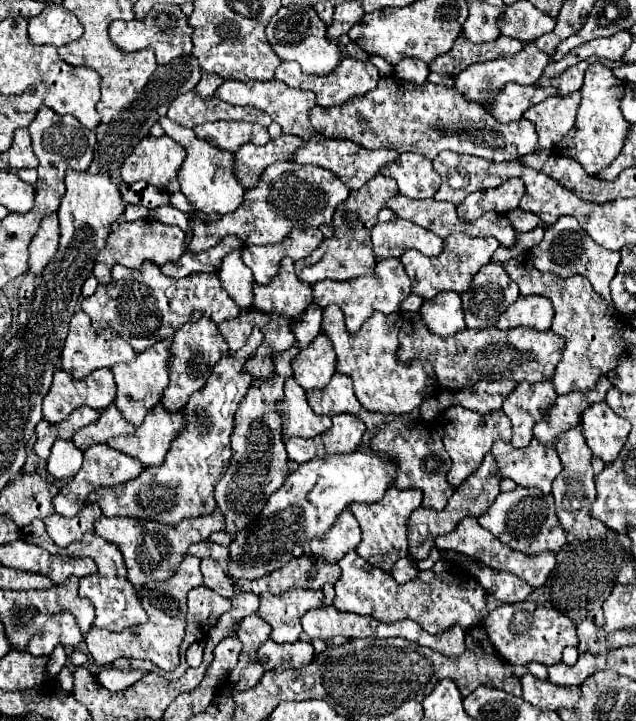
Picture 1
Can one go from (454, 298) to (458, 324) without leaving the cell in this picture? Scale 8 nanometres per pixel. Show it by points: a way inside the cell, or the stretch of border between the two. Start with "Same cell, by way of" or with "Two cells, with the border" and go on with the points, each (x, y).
Same cell, by way of (453, 318)

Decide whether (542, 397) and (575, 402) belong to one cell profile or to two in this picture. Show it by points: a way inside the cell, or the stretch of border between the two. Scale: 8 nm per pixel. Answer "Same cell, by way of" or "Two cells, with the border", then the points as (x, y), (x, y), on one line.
Two cells, with the border (534, 438), (534, 427), (537, 425), (537, 422), (543, 421), (550, 414), (550, 411), (552, 410), (552, 407), (556, 404), (559, 395)

